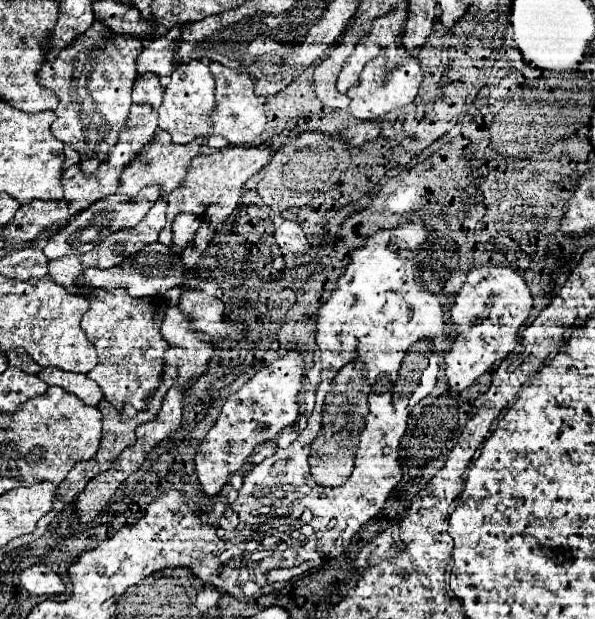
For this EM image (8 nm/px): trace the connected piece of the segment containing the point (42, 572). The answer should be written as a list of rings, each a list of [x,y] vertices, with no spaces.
[[[32,565],[20,573],[20,583],[30,595],[62,595],[66,585],[48,565]]]

